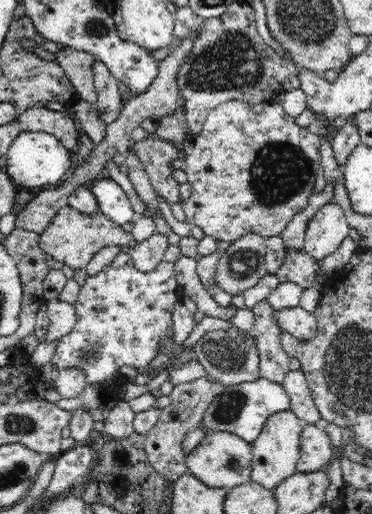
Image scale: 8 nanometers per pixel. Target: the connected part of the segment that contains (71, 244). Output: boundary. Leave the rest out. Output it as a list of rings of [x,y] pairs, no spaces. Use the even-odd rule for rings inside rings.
[[[65,204],[54,216],[50,226],[40,234],[40,246],[52,259],[62,262],[74,271],[85,270],[88,262],[96,252],[108,246],[130,246],[137,242],[130,231],[122,229],[122,225],[110,220],[100,209],[92,214],[84,214]]]

